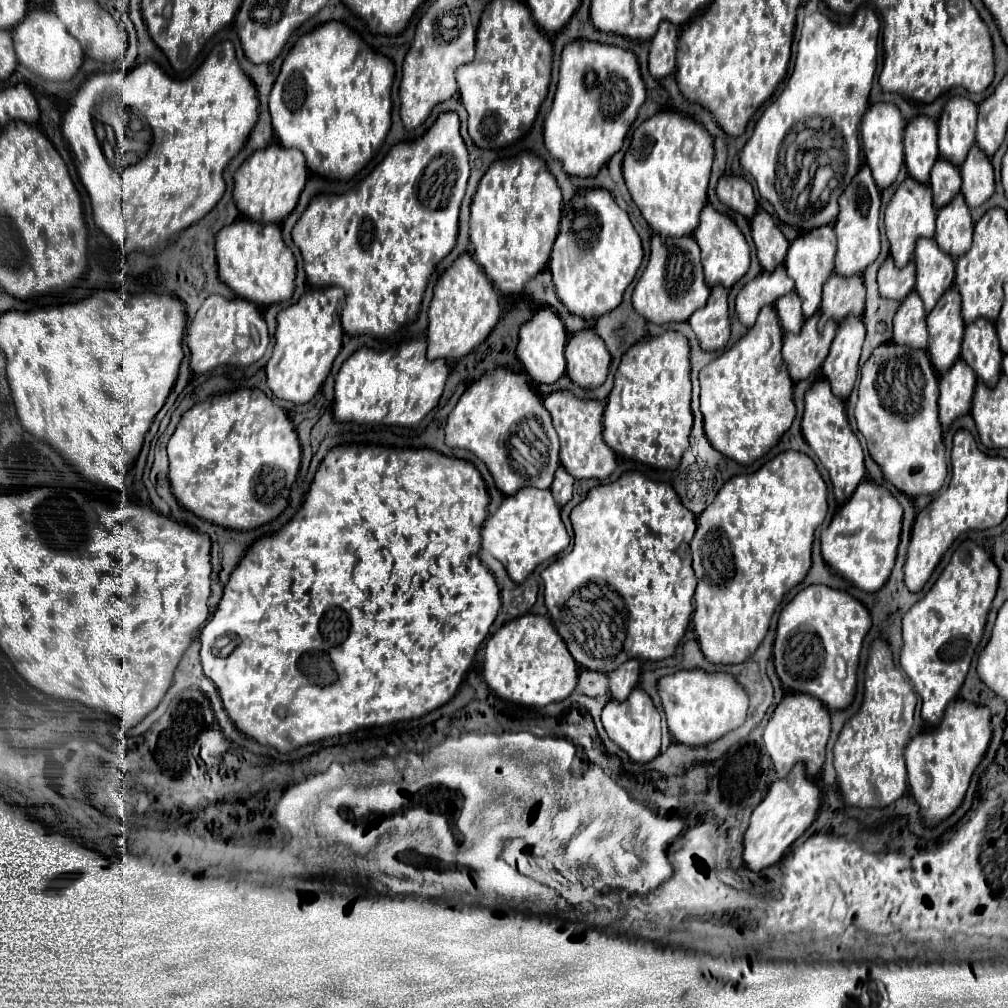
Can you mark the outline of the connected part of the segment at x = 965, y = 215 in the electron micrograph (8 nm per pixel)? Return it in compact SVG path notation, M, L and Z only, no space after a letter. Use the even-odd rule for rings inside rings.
M957 194L947 206L937 212L937 246L951 258L959 258L971 248L973 238L973 220L965 204L963 194Z

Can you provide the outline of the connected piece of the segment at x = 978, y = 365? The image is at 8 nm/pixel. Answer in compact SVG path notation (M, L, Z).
M977 318L965 326L961 358L975 370L981 382L987 386L995 386L1001 374L1001 358L999 340L995 338L995 326L987 318Z

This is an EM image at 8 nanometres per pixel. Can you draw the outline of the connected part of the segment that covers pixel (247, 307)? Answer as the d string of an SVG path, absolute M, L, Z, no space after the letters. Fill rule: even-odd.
M211 294L203 306L199 308L199 312L195 314L195 318L189 322L187 326L187 346L191 350L191 370L195 374L205 374L215 366L223 366L223 364L237 364L237 366L249 366L255 360L259 360L265 354L265 348L269 344L269 334L267 334L267 324L263 320L263 314L259 312L257 304L245 300L245 298L225 298L219 294ZM251 326L257 328L259 334L259 342L251 344L247 350L239 352L233 344L233 340L237 336L249 336Z

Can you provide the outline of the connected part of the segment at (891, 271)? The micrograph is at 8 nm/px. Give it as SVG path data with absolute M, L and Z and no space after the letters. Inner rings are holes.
M887 256L887 260L881 264L877 272L877 284L879 294L889 300L903 300L915 286L915 264L909 262L903 268L897 268L893 258Z

